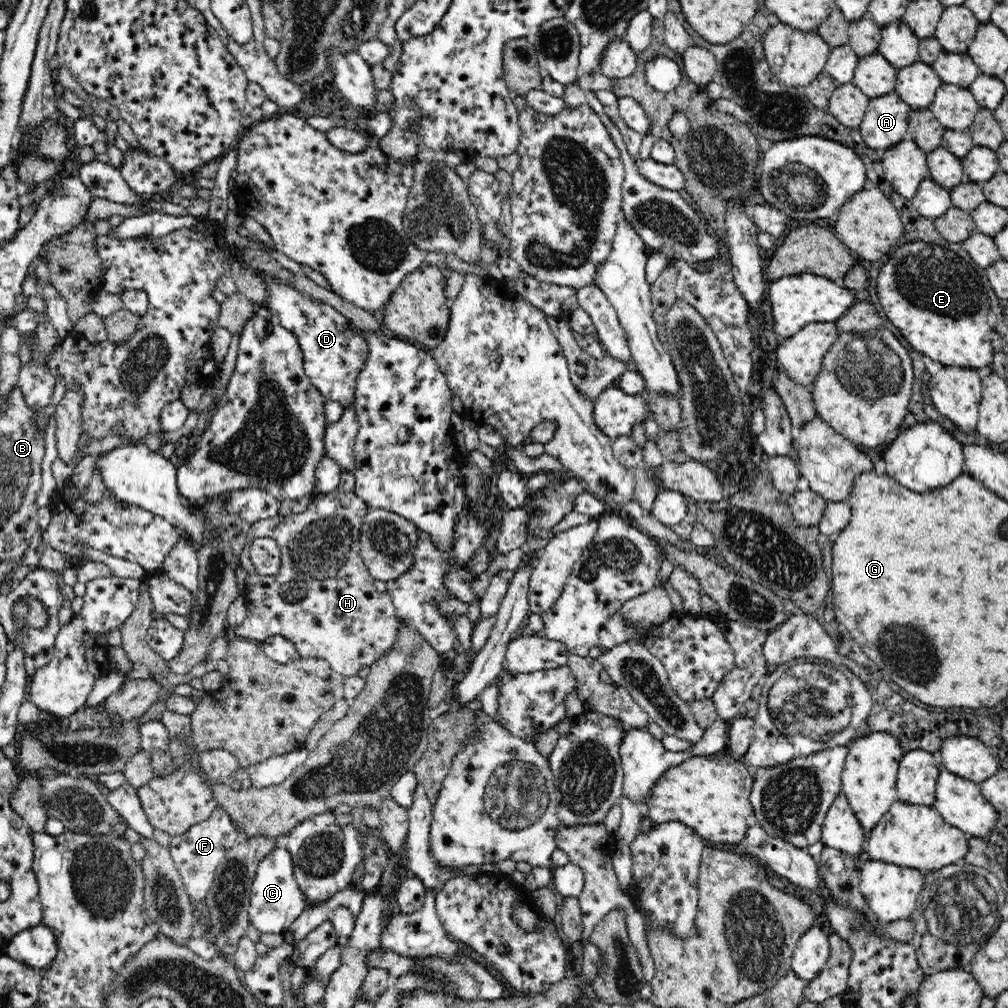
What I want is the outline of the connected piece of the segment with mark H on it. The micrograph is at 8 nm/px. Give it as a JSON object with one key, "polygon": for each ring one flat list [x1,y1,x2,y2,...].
{"polygon":[[334,490,331,493,316,493,308,508,304,512,291,513,288,516,273,516,272,518,266,518,261,521,256,521,251,524,249,528,249,541,255,538,270,537,276,540,280,547,281,566,277,574,273,576,260,576,255,573,250,575,250,588,246,588,246,594,244,594,247,615,246,619,240,626,235,628,229,628,228,634,233,637,254,640,255,642,262,642,267,640,270,636,281,635,282,637,290,640,299,652,302,658,318,657,328,661,328,664,338,674,343,674,345,677,354,676,358,672,360,666,370,666,373,662,376,662,386,651,389,651,394,642,398,640,398,630,400,630,400,621,397,617,396,608,393,606,393,601,387,592,378,592,374,587,375,579,369,574,365,563,361,559,359,534,363,518,368,510,368,505,358,498,358,495,354,492,340,492]]}

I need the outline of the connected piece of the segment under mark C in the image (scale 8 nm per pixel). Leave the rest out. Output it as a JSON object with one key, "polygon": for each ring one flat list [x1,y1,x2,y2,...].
{"polygon":[[281,838,274,850,259,862,250,891,249,921,260,933,282,934,308,906,307,898,294,876,287,838]]}

